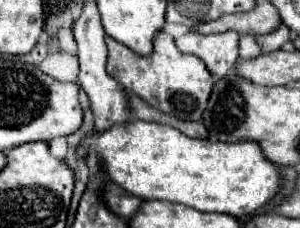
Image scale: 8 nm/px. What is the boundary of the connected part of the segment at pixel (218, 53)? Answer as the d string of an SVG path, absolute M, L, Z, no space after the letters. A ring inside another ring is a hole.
M188 32L176 40L176 46L184 54L194 54L202 58L208 72L224 78L226 72L238 60L238 34L236 32L222 32L222 34L208 34L202 36L198 32Z

